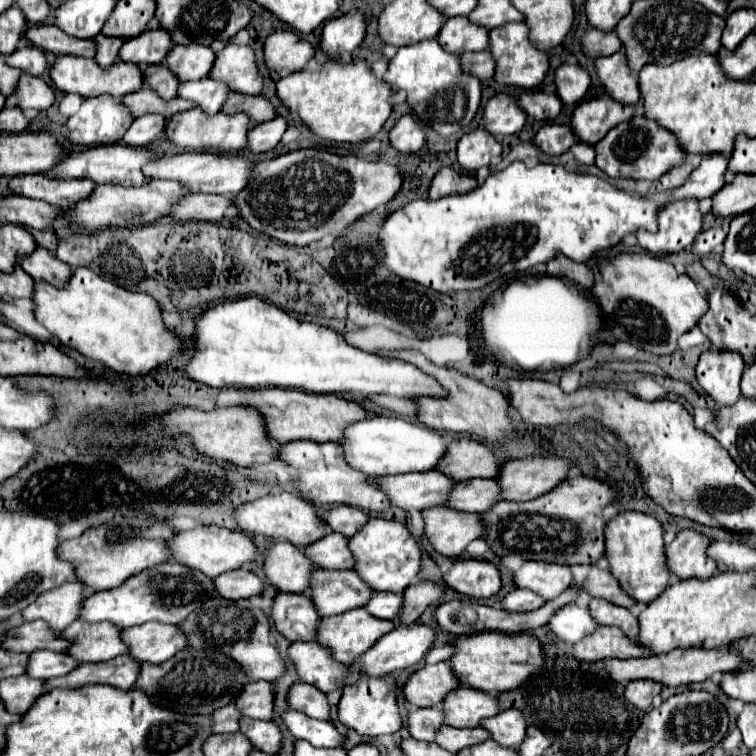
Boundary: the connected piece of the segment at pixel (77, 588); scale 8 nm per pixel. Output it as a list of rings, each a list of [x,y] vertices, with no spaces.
[[[79,581],[63,583],[61,587],[41,593],[33,605],[27,605],[23,609],[23,619],[25,621],[43,619],[53,631],[61,633],[79,617],[81,599],[85,599],[85,595],[83,585]]]

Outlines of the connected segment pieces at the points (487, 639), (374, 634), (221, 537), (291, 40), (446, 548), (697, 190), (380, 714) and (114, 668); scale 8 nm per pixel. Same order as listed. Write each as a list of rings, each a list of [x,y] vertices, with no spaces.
[[[473,633],[469,637],[455,637],[453,647],[455,653],[451,655],[449,663],[459,683],[491,695],[499,691],[509,691],[511,687],[519,687],[519,683],[523,683],[523,679],[527,679],[527,675],[531,675],[531,671],[539,669],[543,663],[543,649],[539,647],[539,641],[531,639],[531,635],[525,633]]]
[[[365,609],[345,611],[333,617],[323,617],[317,629],[317,643],[335,655],[341,663],[353,663],[357,655],[367,651],[381,635],[391,631],[395,625],[385,619],[367,615]]]
[[[207,525],[207,527],[195,527],[189,531],[179,531],[175,533],[167,547],[171,549],[173,561],[195,569],[195,571],[203,571],[207,577],[217,577],[225,571],[233,571],[239,569],[243,565],[249,565],[255,559],[255,545],[253,541],[243,535],[241,531],[229,531],[229,529],[221,529],[217,525]]]
[[[275,31],[267,37],[265,41],[265,49],[263,49],[263,59],[265,59],[265,65],[269,71],[277,71],[281,77],[283,75],[289,75],[289,73],[295,73],[295,71],[301,71],[307,61],[311,59],[313,55],[313,47],[301,39],[299,35],[295,35],[293,31]]]
[[[437,505],[421,511],[421,517],[425,523],[425,537],[431,547],[445,557],[459,557],[465,547],[483,533],[477,513],[459,513]]]
[[[705,155],[701,165],[687,177],[687,181],[673,189],[665,203],[679,201],[679,199],[705,199],[713,197],[723,187],[723,175],[727,171],[729,159],[725,155]]]
[[[361,677],[355,685],[343,689],[341,701],[337,705],[337,717],[347,727],[365,737],[379,737],[395,733],[401,727],[401,715],[397,707],[397,687],[393,681]]]
[[[119,655],[105,663],[85,663],[75,667],[71,673],[55,679],[47,679],[43,691],[49,693],[57,687],[85,687],[85,685],[113,685],[123,691],[131,689],[135,683],[135,675],[139,673],[139,663],[135,663],[127,655]]]

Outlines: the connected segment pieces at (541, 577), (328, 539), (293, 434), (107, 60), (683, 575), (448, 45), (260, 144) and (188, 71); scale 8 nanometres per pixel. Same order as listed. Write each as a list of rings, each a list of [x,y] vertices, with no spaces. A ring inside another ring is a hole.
[[[525,561],[519,571],[513,573],[513,583],[523,589],[531,589],[545,601],[553,601],[571,585],[571,569],[555,563],[531,563]]]
[[[329,533],[317,543],[311,543],[303,553],[321,569],[351,569],[351,551],[347,551],[343,535]]]
[[[279,387],[257,389],[257,391],[241,389],[241,393],[243,393],[241,405],[251,407],[263,415],[267,437],[273,443],[287,443],[291,439],[307,439],[317,443],[333,441],[339,439],[339,431],[343,431],[347,423],[355,423],[355,419],[363,419],[363,415],[367,415],[367,411],[361,405],[347,401],[339,395],[315,395]]]
[[[95,35],[95,61],[99,63],[99,67],[109,67],[111,63],[117,61],[119,49],[123,45],[123,39],[117,37],[105,37],[105,35]]]
[[[685,529],[677,533],[673,543],[665,545],[667,571],[675,577],[675,581],[709,579],[717,573],[717,563],[705,553],[709,543],[711,541],[705,535]]]
[[[451,17],[439,31],[437,41],[449,53],[461,55],[463,51],[485,51],[489,31],[473,25],[467,17]]]
[[[275,117],[267,123],[259,123],[249,129],[247,133],[247,147],[251,153],[265,153],[271,151],[283,137],[287,129],[287,121],[283,117]]]
[[[175,45],[167,53],[167,67],[175,71],[179,81],[195,81],[209,75],[215,61],[215,53],[209,47]]]

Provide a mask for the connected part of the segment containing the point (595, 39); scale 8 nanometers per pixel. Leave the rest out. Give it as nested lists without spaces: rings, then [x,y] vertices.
[[[589,29],[581,37],[581,53],[585,57],[597,59],[603,55],[613,55],[617,51],[621,51],[621,41],[617,39],[615,33],[603,33],[603,31]]]

